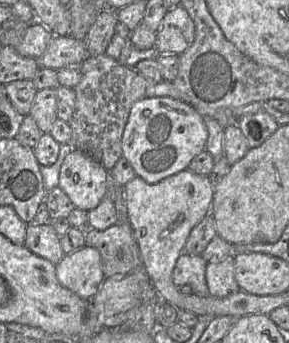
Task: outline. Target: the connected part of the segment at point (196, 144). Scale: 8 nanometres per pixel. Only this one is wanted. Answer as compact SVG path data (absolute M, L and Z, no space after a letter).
M147 97L136 101L130 110L122 136L122 155L132 165L136 176L149 184L188 169L190 162L205 150L208 131L204 117L189 103L172 97Z

